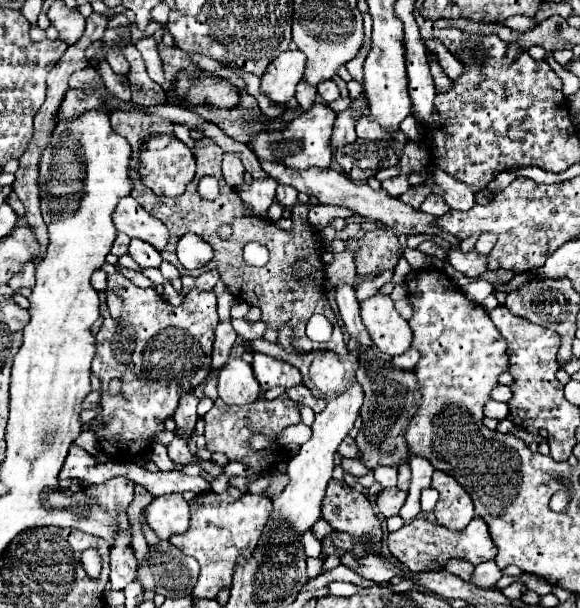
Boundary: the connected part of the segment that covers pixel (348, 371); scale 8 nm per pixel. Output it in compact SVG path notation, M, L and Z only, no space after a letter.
M258 338L258 340L252 340L252 352L262 352L262 354L268 354L268 356L274 356L278 360L284 360L292 366L296 366L302 376L304 376L304 384L314 392L314 396L330 402L334 400L336 396L344 394L354 382L356 382L356 370L360 366L360 360L358 360L358 354L346 354L346 356L336 356L332 352L308 352L308 354L302 354L302 356L296 356L288 350L284 350L278 342L268 342L264 338Z

